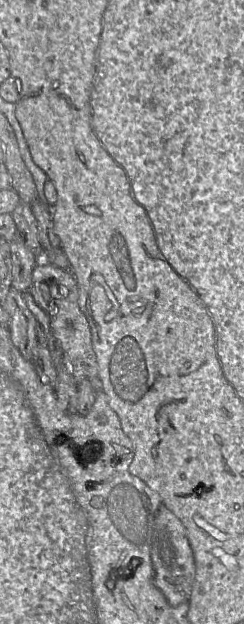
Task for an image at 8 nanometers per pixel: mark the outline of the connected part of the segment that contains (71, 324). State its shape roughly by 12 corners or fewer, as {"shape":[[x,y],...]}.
{"shape":[[38,260],[29,292],[65,369],[103,386],[73,273]]}

